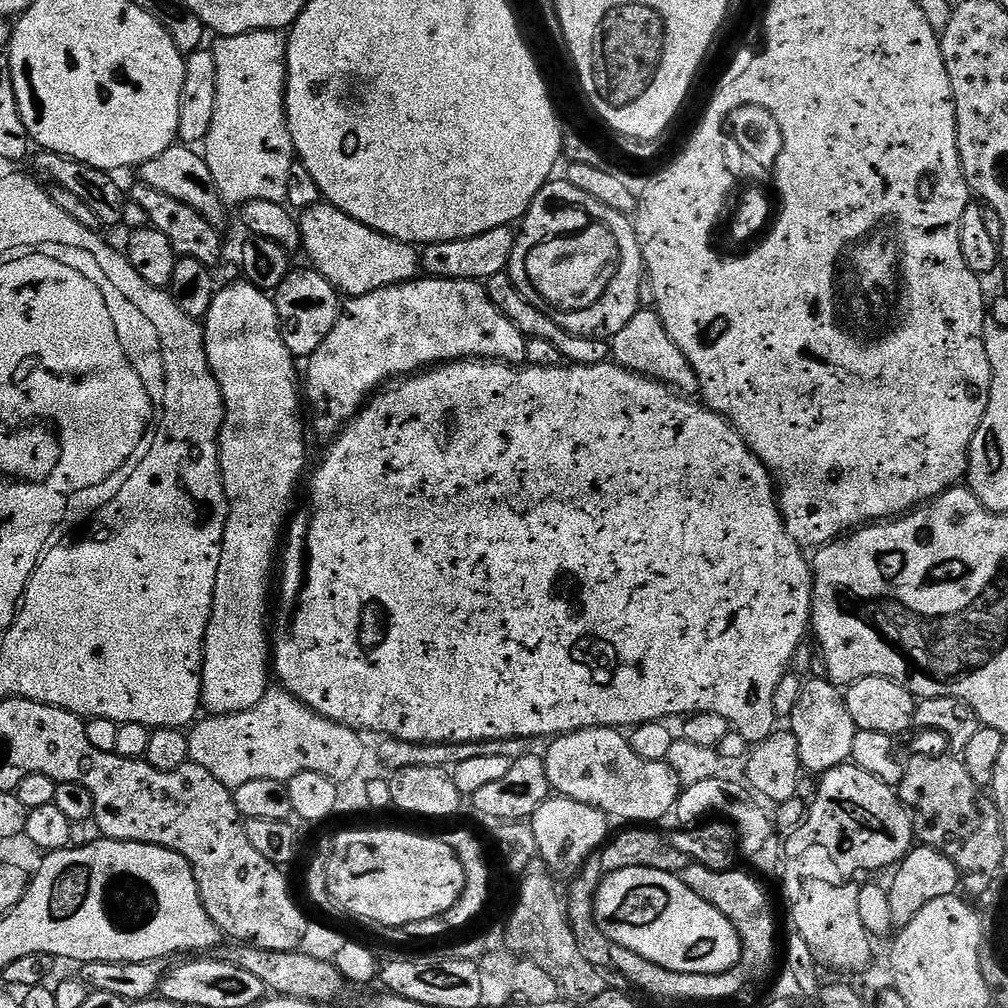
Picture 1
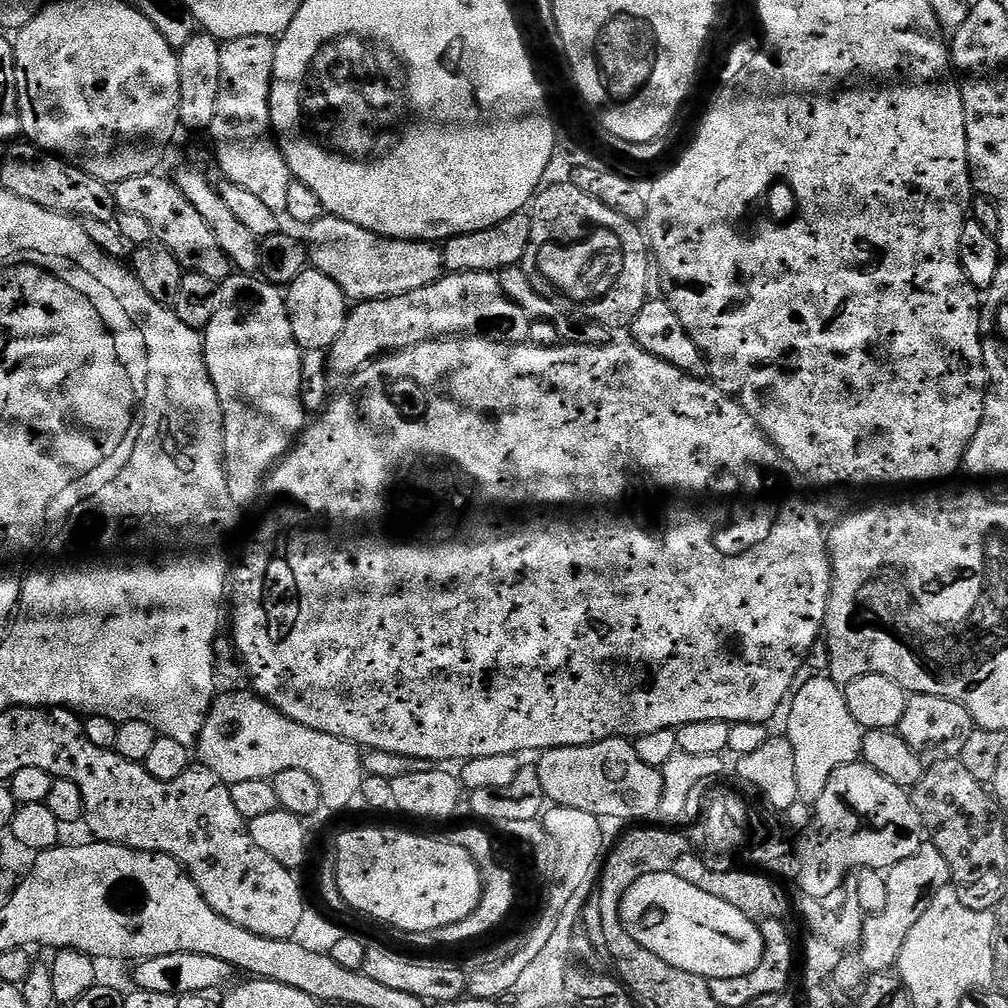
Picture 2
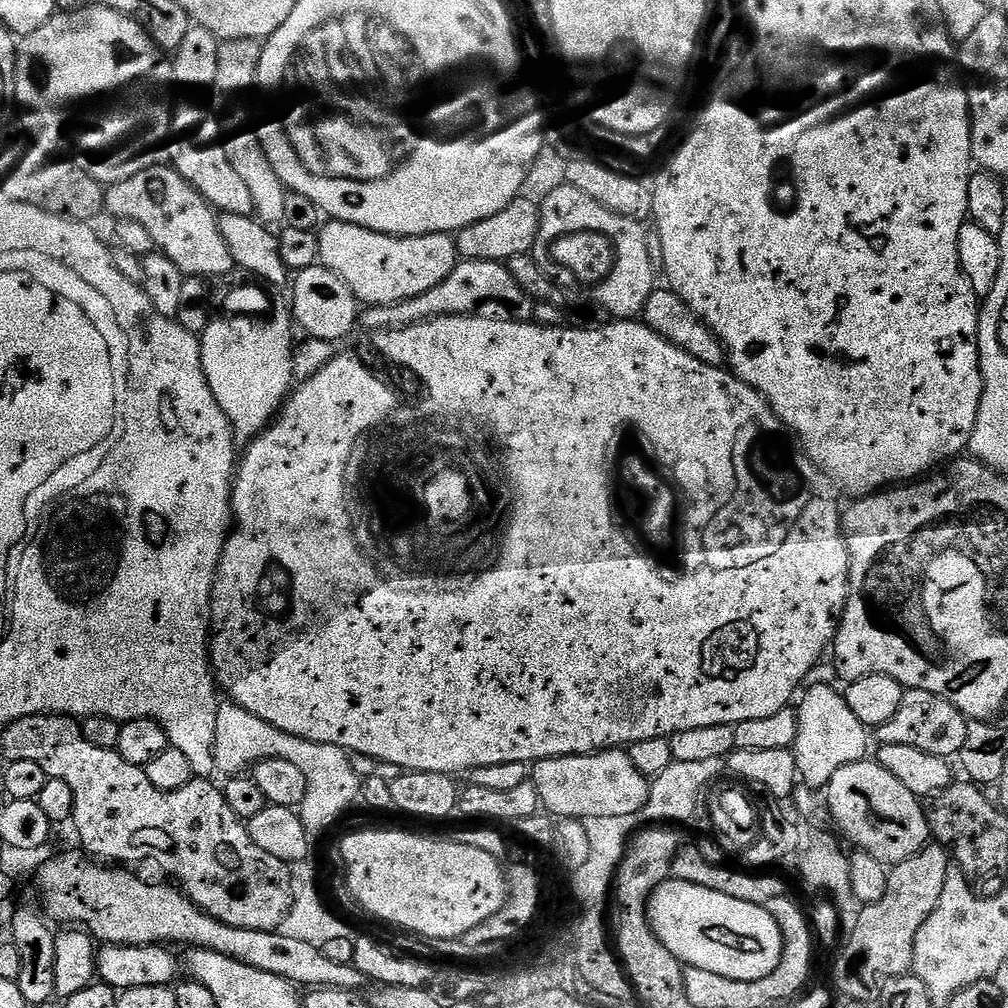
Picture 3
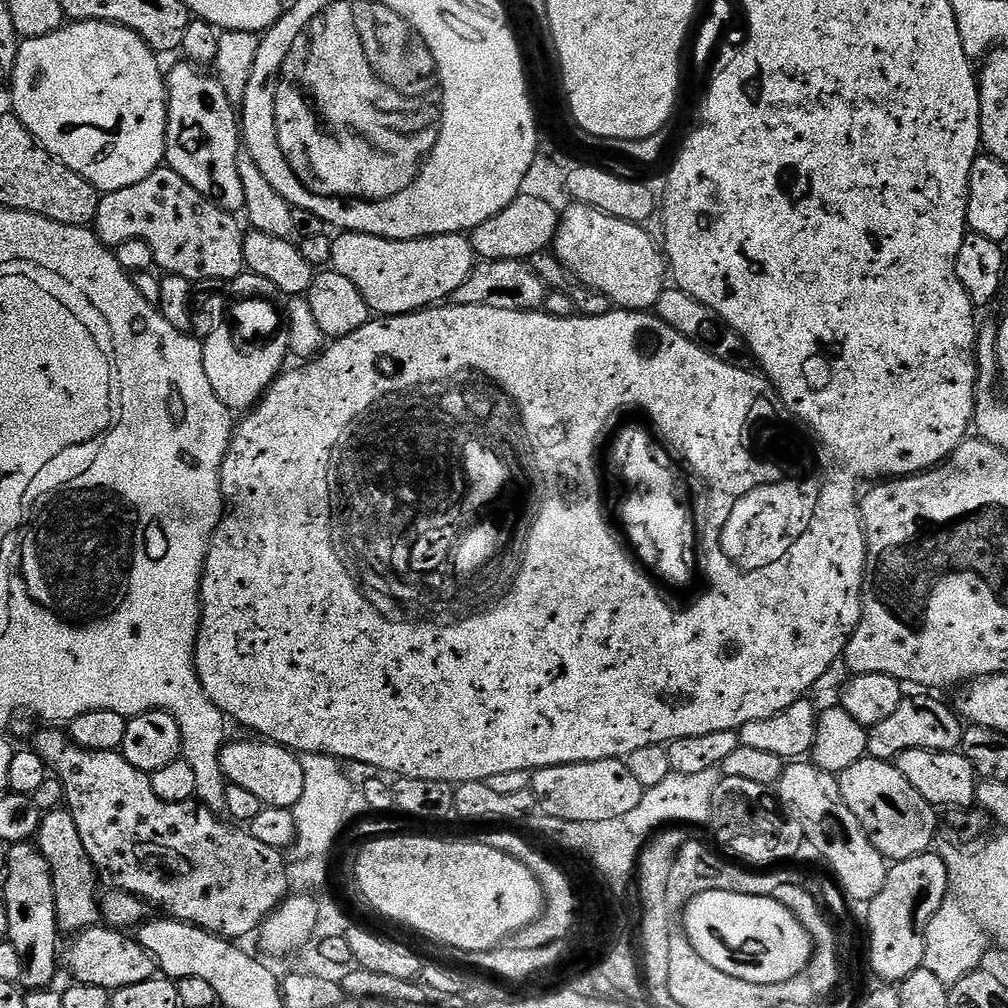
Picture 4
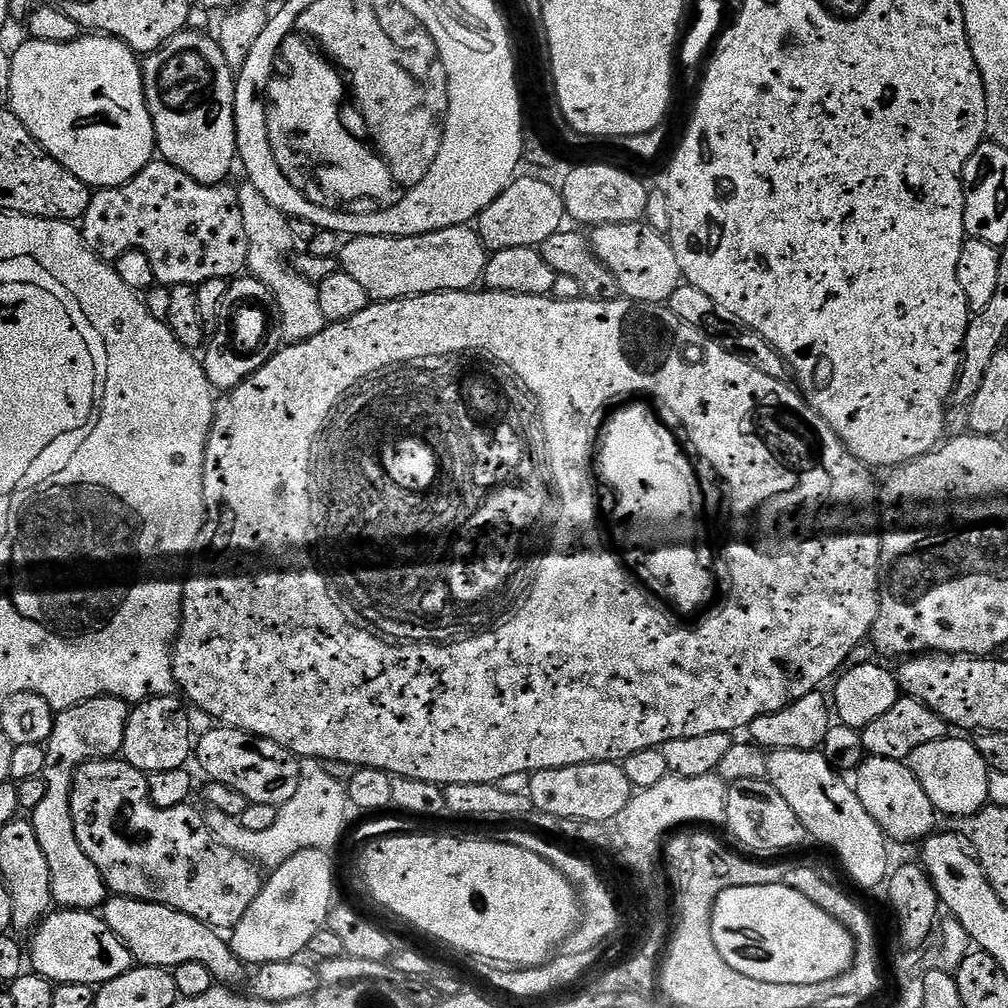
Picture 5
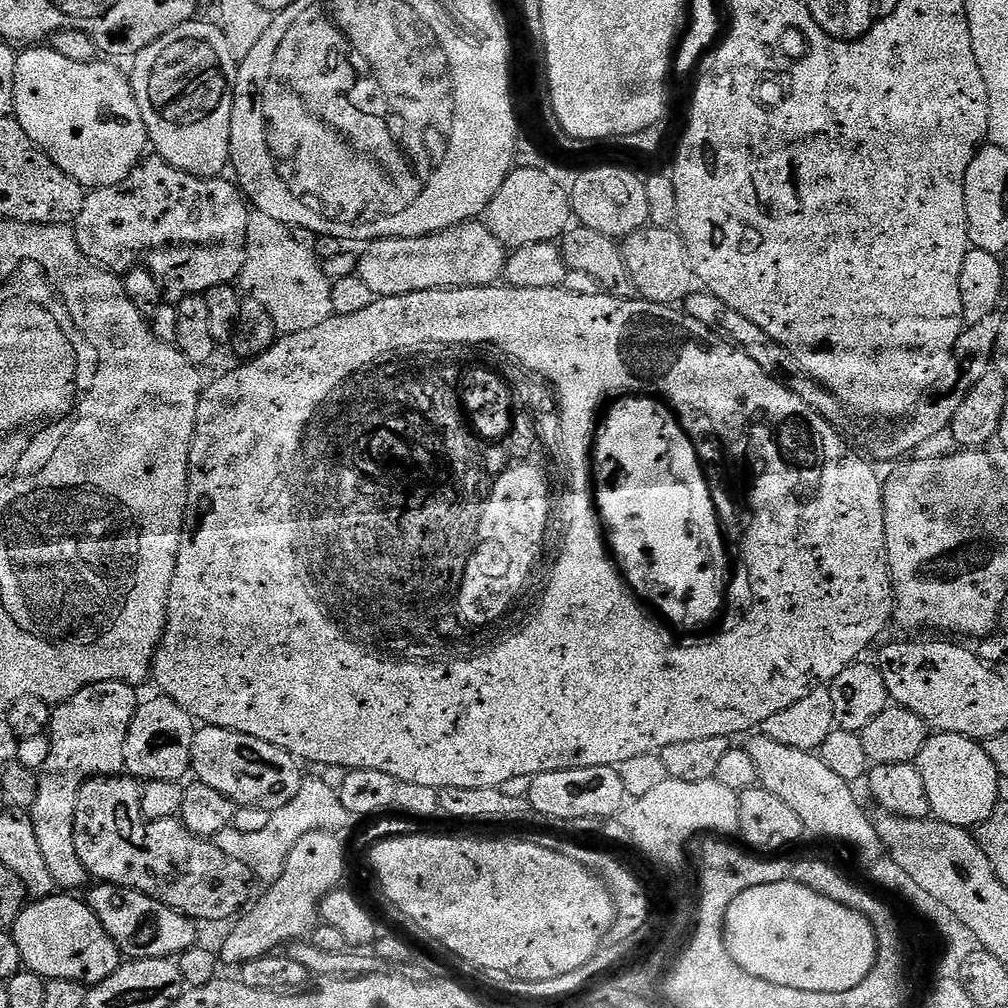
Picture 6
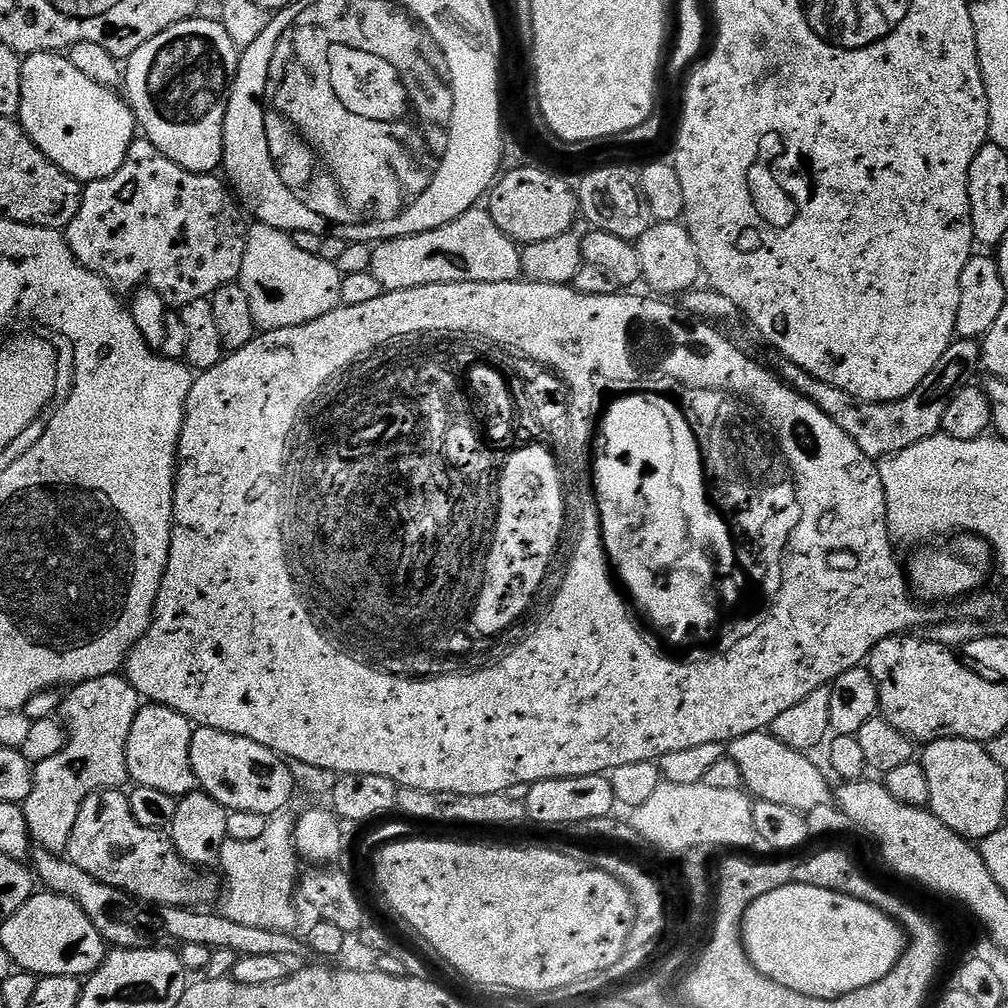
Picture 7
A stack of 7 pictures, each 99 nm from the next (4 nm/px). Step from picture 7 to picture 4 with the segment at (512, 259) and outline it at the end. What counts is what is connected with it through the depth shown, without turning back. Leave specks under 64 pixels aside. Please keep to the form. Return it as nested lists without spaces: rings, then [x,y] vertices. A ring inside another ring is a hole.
[[[341,231],[332,241],[331,267],[358,286],[358,294],[376,316],[397,316],[439,305],[472,275],[478,257],[464,234],[423,236],[420,240],[387,240],[361,232]]]

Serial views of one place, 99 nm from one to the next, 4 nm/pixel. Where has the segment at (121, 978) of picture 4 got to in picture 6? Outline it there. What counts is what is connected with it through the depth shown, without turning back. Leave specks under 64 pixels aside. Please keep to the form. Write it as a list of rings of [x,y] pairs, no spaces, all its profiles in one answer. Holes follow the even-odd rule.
[[[53,894],[33,899],[22,908],[10,931],[27,971],[37,972],[45,981],[70,978],[91,986],[120,968],[122,953],[87,903],[76,898],[72,894]]]

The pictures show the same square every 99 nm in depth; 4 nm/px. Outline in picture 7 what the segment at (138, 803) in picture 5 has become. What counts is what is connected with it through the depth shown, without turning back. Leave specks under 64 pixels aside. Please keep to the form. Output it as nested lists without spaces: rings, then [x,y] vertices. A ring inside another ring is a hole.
[[[120,790],[95,792],[82,802],[66,856],[74,866],[86,870],[86,874],[95,880],[157,906],[204,906],[207,900],[215,901],[218,896],[216,880],[208,876],[212,874],[205,874],[187,864],[161,829],[138,826],[128,797]]]

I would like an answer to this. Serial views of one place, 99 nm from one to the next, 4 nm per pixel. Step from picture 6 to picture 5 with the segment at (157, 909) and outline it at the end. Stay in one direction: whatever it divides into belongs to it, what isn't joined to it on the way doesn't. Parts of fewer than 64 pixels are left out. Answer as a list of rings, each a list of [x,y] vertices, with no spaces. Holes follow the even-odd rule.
[[[112,894],[104,901],[102,915],[106,926],[118,934],[137,965],[174,970],[188,962],[202,962],[202,966],[210,970],[213,981],[224,986],[235,985],[240,976],[242,963],[232,953],[231,943],[225,937],[223,940],[217,929],[198,922],[198,918],[190,918],[190,914],[182,914],[170,906]]]

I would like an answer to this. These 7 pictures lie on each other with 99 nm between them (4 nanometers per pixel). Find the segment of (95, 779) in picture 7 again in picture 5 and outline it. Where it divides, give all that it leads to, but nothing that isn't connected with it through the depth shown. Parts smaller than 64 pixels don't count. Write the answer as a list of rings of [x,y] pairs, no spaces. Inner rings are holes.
[[[117,696],[90,698],[78,706],[69,706],[65,712],[55,713],[53,733],[46,743],[43,778],[46,795],[42,803],[30,813],[34,834],[38,834],[38,846],[46,854],[50,866],[50,890],[52,903],[60,910],[100,910],[110,893],[108,883],[102,878],[98,866],[90,862],[78,834],[74,834],[74,818],[70,798],[76,771],[91,760],[111,760],[124,751],[126,722],[130,705]]]

